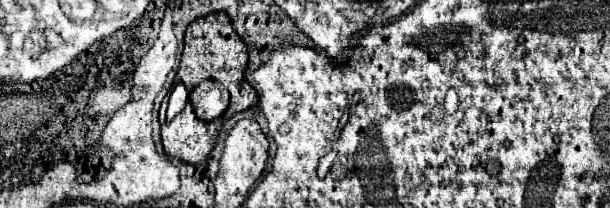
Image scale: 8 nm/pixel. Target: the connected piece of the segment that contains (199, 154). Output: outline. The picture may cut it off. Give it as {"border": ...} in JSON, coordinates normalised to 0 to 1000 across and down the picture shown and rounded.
{"border":[[[275,462],[262,510],[262,606],[266,606],[266,692],[279,760],[292,760],[308,788],[331,779],[344,721],[351,712],[354,673],[341,673],[334,654],[334,587],[321,567],[315,510],[305,500],[295,548],[289,548],[279,587],[269,558],[275,510]]]}

